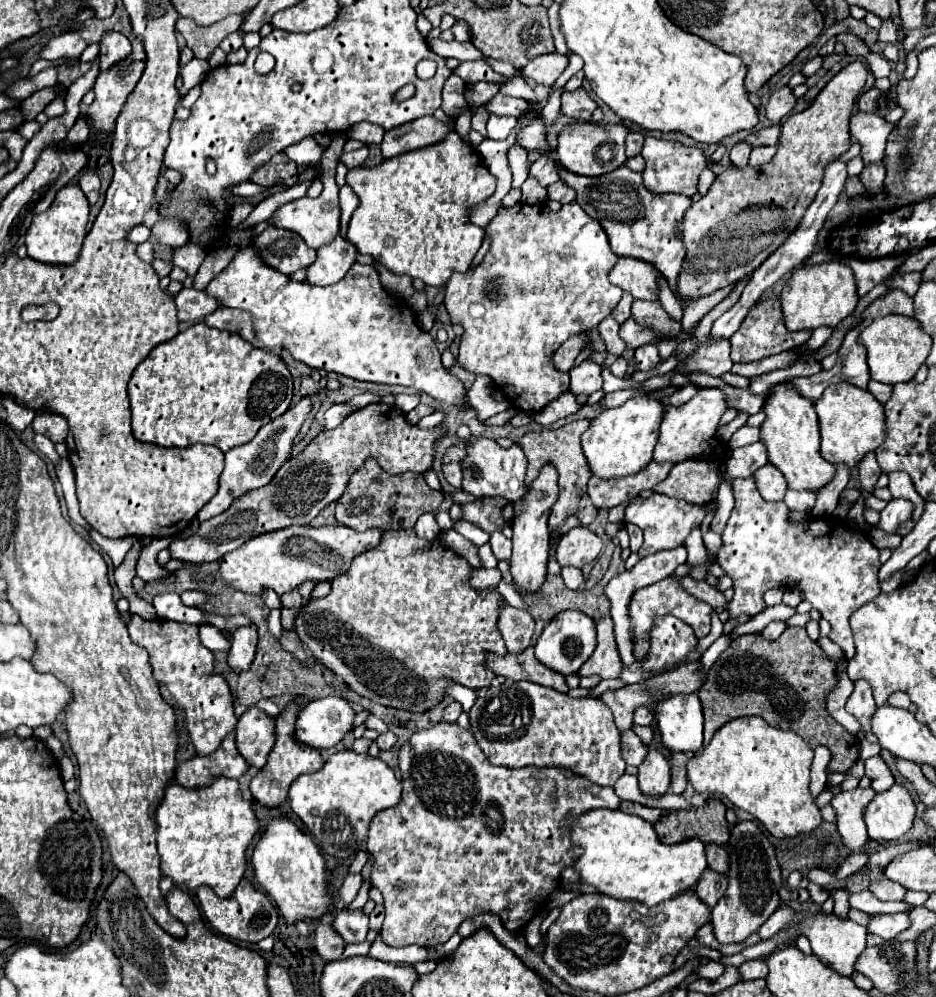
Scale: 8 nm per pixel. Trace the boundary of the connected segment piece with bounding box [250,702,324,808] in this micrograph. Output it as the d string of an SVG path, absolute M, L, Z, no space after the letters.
M290 702L286 710L282 710L282 714L276 718L276 744L268 756L266 766L254 776L252 784L250 784L250 792L252 798L256 802L260 802L266 808L278 808L288 800L288 788L290 784L300 776L300 774L308 774L308 772L316 772L324 766L324 760L320 756L318 750L312 750L310 746L304 746L300 742L296 742L294 736L294 724L296 724L296 714L300 712L302 704L300 702Z

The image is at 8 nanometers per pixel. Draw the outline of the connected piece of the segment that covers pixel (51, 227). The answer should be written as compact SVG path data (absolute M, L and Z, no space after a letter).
M68 184L68 186L60 188L52 206L46 212L38 214L28 228L28 234L26 234L28 256L32 260L44 262L44 264L58 264L58 266L68 266L68 264L76 262L84 236L86 236L88 212L90 212L88 200L78 186Z

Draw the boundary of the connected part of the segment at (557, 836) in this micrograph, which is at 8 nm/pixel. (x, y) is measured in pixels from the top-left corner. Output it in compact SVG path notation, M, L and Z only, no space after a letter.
M440 722L428 730L418 730L402 748L400 748L400 770L402 770L402 802L394 808L382 810L380 814L376 814L376 818L370 824L370 832L368 832L368 852L374 858L372 864L372 886L376 886L382 896L384 896L384 908L386 908L386 920L380 928L380 938L382 942L386 942L388 946L438 946L448 942L450 936L456 934L458 926L466 920L466 918L474 918L478 914L496 914L500 916L502 924L506 930L510 932L522 932L526 928L526 924L540 914L540 910L544 910L548 896L560 886L560 874L566 866L572 866L572 858L576 858L576 850L572 850L572 838L568 838L568 834L564 834L564 830L560 830L560 826L564 826L564 822L568 822L566 818L572 818L572 814L584 814L584 810L596 810L596 808L608 808L608 810L618 810L620 806L620 798L614 794L612 788L602 788L602 786L594 786L592 782L588 782L586 778L580 776L572 776L568 770L556 770L556 768L506 768L506 766L494 766L488 762L488 758L484 756L484 752L480 750L476 738L472 736L472 732L460 728L458 724L448 724L448 722Z

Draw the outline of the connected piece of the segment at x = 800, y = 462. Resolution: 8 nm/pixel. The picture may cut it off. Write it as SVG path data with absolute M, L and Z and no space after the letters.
M784 384L772 386L770 394L772 396L768 396L766 404L764 404L766 420L760 426L762 442L768 448L768 458L784 474L790 490L818 492L820 488L824 488L834 478L836 468L834 468L834 464L826 462L820 456L818 416L814 412L814 404Z

